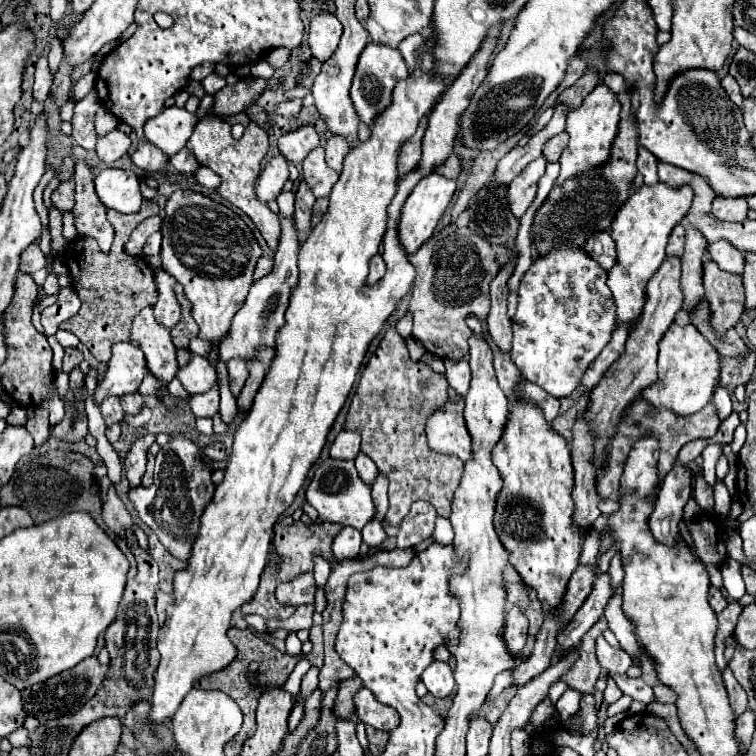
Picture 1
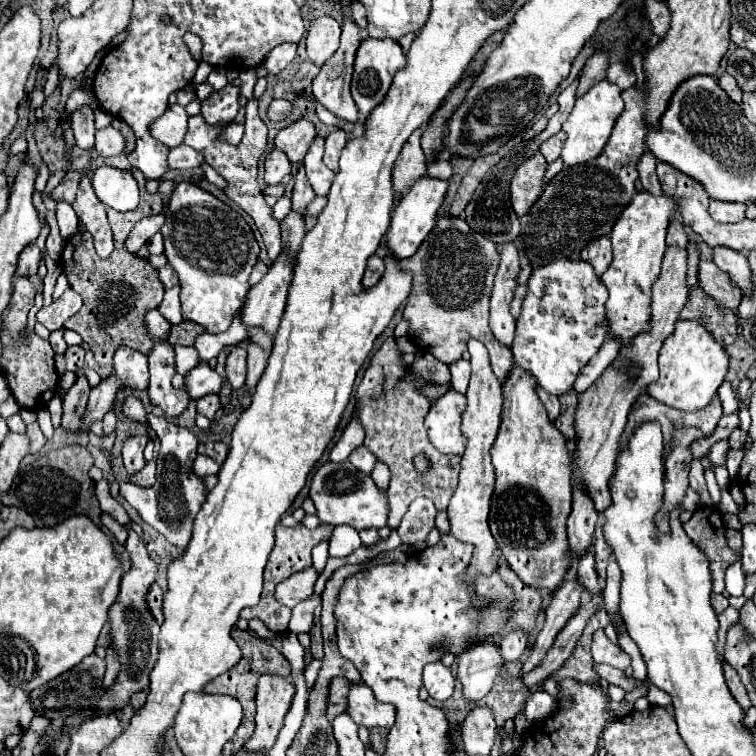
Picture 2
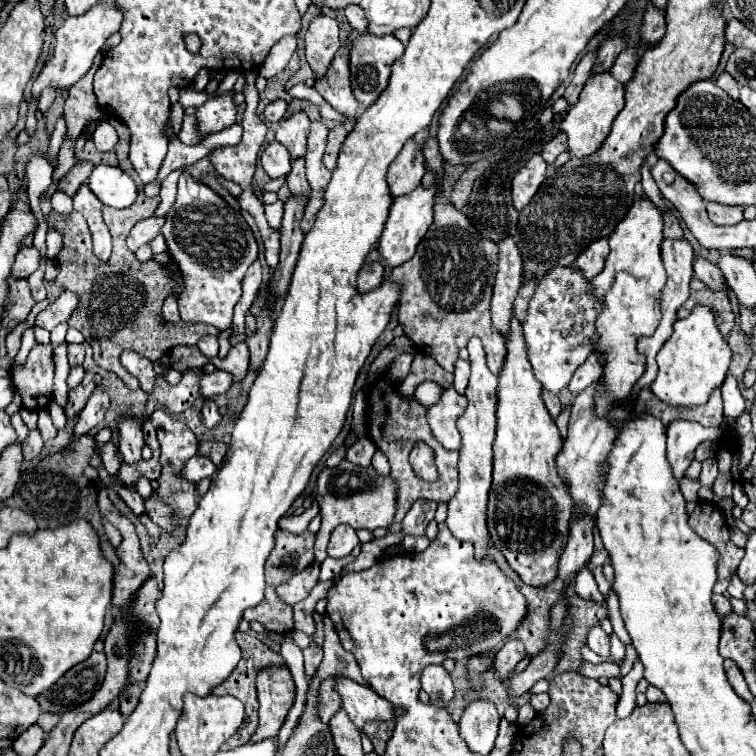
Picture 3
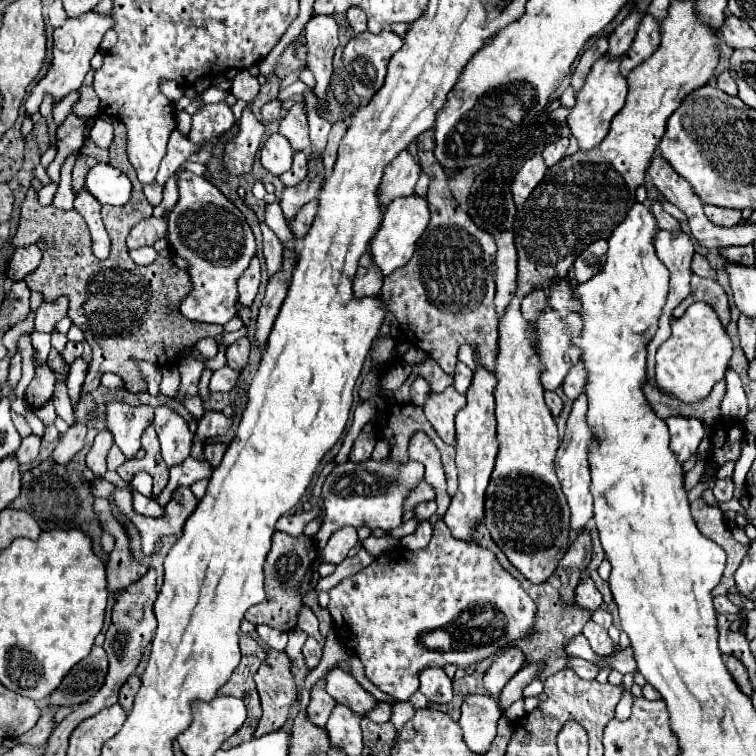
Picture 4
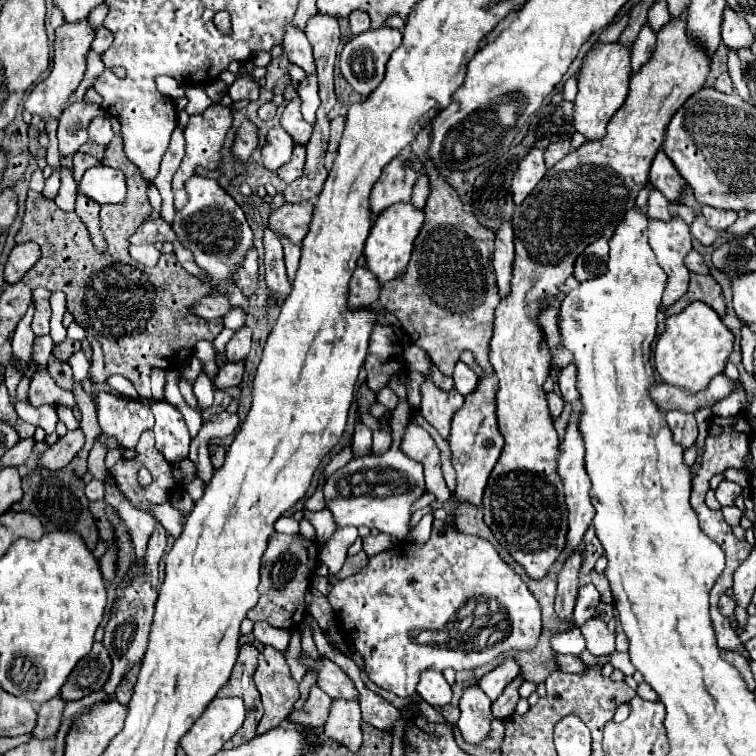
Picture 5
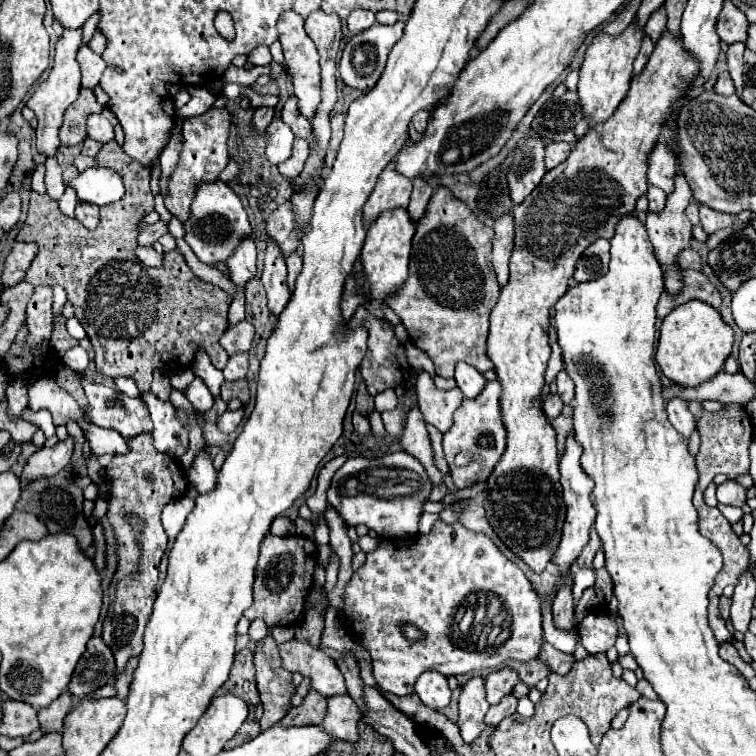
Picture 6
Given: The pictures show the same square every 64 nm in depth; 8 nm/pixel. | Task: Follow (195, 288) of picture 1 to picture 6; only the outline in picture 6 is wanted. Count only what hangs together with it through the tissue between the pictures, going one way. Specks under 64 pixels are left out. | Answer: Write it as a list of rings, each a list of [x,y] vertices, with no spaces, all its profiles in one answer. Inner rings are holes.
[[[224,182],[202,184],[202,188],[198,188],[198,196],[194,198],[192,216],[184,224],[184,228],[186,228],[184,240],[190,244],[190,248],[198,256],[198,260],[208,266],[212,266],[214,262],[220,262],[220,260],[224,262],[230,256],[230,252],[234,252],[238,242],[250,234],[250,224],[248,224],[240,198]]]

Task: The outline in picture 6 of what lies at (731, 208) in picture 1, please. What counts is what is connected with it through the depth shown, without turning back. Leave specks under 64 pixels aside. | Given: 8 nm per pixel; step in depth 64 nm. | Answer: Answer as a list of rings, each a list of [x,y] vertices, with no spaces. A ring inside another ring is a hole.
[[[700,206],[700,224],[706,234],[730,228],[734,224],[734,220],[736,220],[736,216],[732,216],[732,214],[718,214],[712,208]]]

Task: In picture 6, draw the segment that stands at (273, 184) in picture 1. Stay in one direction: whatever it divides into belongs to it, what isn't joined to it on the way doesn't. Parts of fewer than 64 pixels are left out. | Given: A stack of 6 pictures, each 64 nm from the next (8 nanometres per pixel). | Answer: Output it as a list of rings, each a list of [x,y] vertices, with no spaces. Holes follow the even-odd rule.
[[[278,116],[272,118],[272,124],[266,128],[266,156],[272,164],[282,164],[290,158],[292,152],[292,140],[294,134],[290,132],[290,126],[284,124],[284,120]]]

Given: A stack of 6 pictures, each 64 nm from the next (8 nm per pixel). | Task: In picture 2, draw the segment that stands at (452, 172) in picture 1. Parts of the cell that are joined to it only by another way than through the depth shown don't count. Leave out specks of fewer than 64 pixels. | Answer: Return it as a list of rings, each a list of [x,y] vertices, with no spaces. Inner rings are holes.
[[[440,158],[438,162],[432,162],[428,166],[428,176],[432,178],[438,178],[438,180],[448,180],[452,176],[452,166],[448,164],[448,160]]]

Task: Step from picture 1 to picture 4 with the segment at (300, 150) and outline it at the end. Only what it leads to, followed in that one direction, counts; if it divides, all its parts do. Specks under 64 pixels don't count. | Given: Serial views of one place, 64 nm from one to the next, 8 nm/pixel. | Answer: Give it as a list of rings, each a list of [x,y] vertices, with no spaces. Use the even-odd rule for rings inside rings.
[[[296,102],[288,114],[280,120],[280,132],[290,138],[290,144],[294,150],[308,152],[310,150],[310,136],[308,136],[308,124],[306,124],[306,112],[302,108],[302,102]]]

